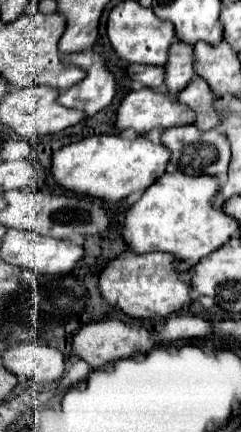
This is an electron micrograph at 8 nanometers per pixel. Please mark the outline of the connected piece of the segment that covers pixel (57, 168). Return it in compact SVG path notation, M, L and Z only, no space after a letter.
M133 129L119 130L123 137L93 135L55 151L51 155L51 177L55 185L77 195L89 195L105 203L117 203L133 193L145 191L151 183L155 183L165 173L171 153L161 143L151 143L147 133L139 135Z

